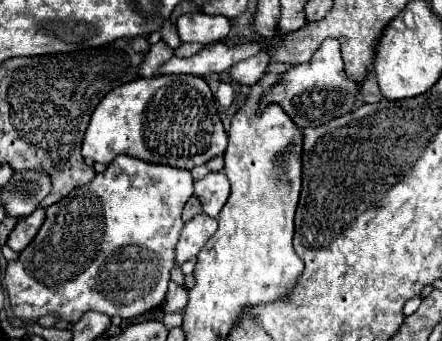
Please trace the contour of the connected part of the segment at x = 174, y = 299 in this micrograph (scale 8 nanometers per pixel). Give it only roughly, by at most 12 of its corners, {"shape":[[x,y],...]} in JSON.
{"shape":[[169,282],[161,304],[163,312],[183,312],[187,290]]}

